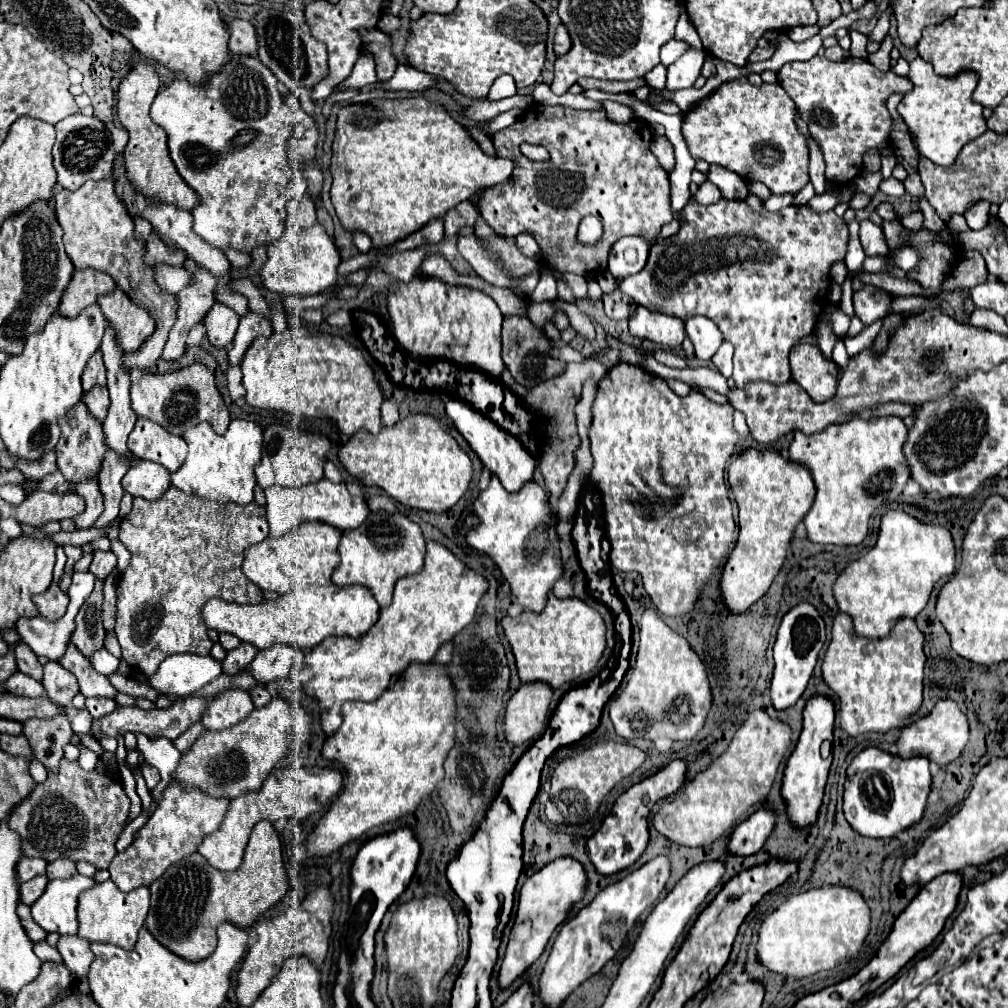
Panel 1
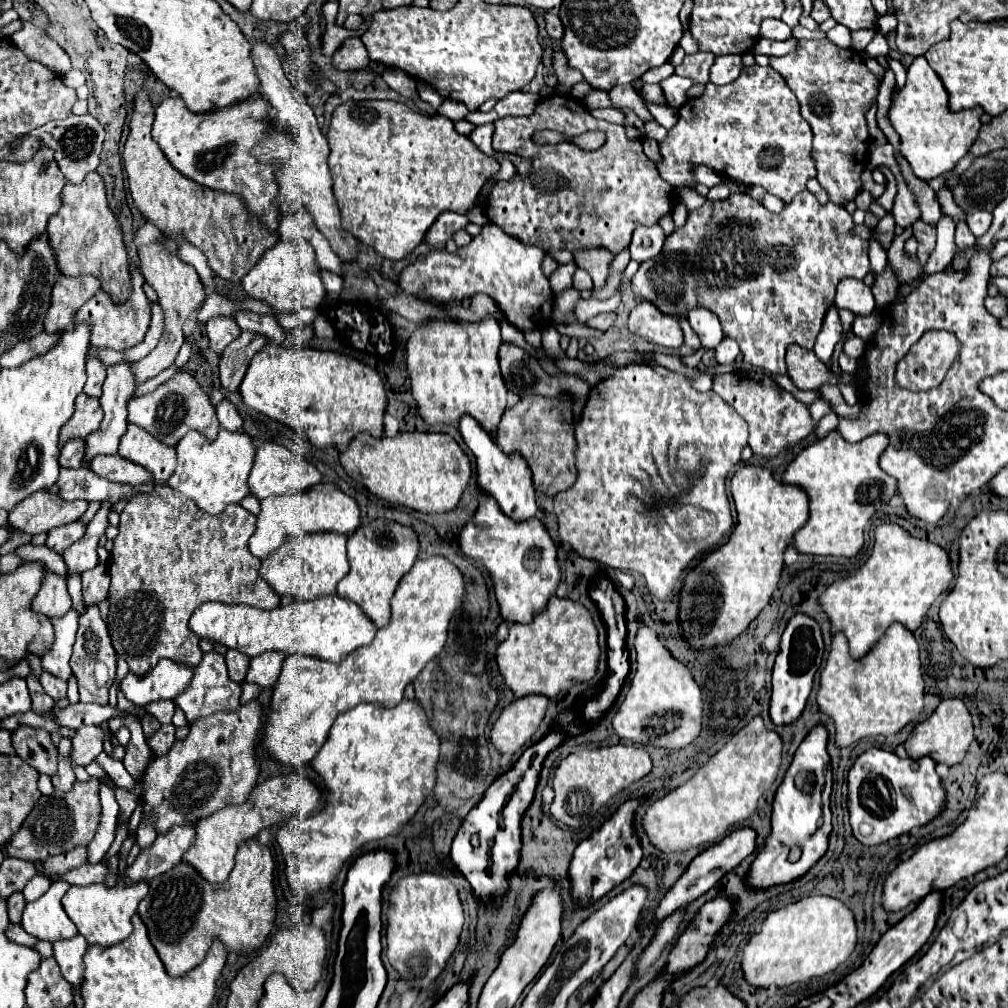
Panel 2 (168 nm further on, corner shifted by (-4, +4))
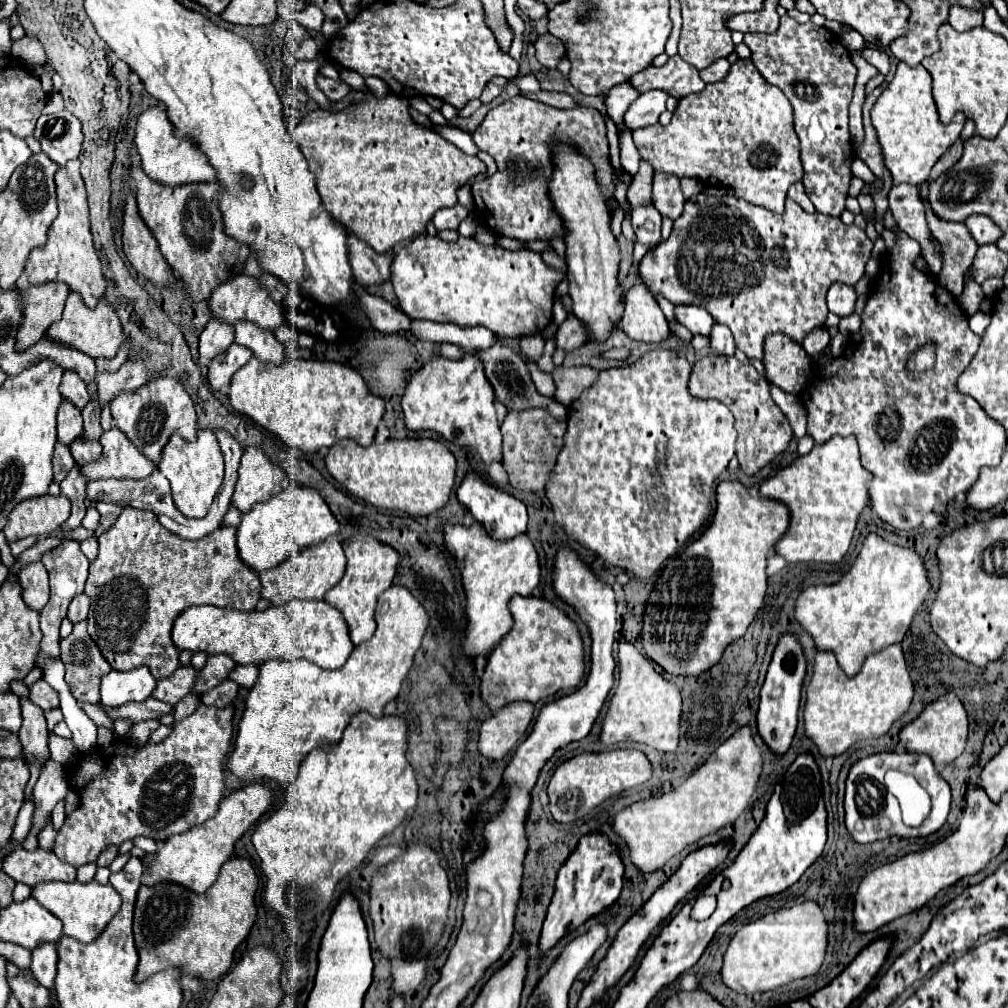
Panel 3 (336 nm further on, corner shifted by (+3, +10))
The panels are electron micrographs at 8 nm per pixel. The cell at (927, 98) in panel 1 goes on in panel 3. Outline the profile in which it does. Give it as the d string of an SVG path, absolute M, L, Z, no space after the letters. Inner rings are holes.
M899 62L895 78L881 92L871 110L871 122L883 148L885 166L893 174L893 184L921 184L929 178L933 164L961 136L965 114L957 112L949 124L943 124L937 116L935 100L931 96L931 74L921 64L905 66L905 62Z

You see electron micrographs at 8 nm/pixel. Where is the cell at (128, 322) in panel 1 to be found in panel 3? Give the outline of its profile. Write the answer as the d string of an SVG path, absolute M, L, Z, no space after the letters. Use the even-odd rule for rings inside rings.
M71 292L63 310L63 318L49 328L49 336L57 342L67 344L69 348L77 348L89 354L91 358L99 358L99 356L113 358L125 340L125 330L121 326L121 320L117 318L117 310L113 310L113 306L105 302L105 298L95 308L89 308L85 306L85 302L81 302L81 294Z

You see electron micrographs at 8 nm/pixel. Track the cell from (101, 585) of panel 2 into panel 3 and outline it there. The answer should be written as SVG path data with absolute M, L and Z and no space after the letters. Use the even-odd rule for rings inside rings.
M85 592L83 594L79 594L77 598L73 598L73 602L71 602L71 606L69 606L69 612L67 612L67 618L71 620L71 622L81 622L81 620L85 620L87 618L87 612L89 612L89 598L85 596Z

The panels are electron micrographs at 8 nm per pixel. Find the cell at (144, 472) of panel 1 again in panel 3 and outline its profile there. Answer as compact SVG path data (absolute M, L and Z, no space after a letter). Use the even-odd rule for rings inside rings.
M75 440L69 444L69 448L79 466L87 466L89 462L95 462L97 458L101 458L99 440Z

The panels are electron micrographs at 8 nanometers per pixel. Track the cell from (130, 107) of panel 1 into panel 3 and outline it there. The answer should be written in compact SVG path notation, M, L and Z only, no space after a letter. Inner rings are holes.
M135 162L131 164L131 180L137 180L135 188L139 214L157 238L161 254L169 266L189 284L187 292L191 294L191 300L199 302L209 298L219 284L243 270L251 248L225 234L225 224L219 210L221 186L217 186L217 182L161 186L161 182L147 178L141 164Z

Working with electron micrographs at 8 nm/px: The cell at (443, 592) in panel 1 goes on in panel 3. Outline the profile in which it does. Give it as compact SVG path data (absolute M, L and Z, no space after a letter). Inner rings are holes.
M393 584L379 596L375 608L375 622L377 630L373 638L361 642L361 646L355 646L349 660L339 670L323 670L307 660L283 660L283 658L273 658L259 666L259 680L255 682L255 686L247 696L247 708L237 726L235 750L227 760L227 768L233 774L237 774L243 780L267 776L277 780L279 784L289 786L297 780L299 766L305 754L317 746L337 742L341 738L343 728L347 726L349 718L355 712L369 710L377 718L383 714L385 704L399 694L401 682L405 680L407 672L413 666L413 656L429 628L429 614L407 586Z

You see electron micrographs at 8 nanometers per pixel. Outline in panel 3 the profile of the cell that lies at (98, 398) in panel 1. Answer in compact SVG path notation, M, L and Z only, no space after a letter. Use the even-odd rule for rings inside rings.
M61 402L57 412L57 440L63 444L71 444L75 438L83 434L83 416L77 406L71 402Z

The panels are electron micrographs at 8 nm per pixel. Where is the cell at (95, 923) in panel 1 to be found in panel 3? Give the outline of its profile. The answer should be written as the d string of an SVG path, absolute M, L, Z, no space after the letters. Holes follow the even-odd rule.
M47 882L47 884L39 884L31 890L31 894L39 900L39 904L43 904L49 912L53 912L61 922L63 922L63 934L89 944L93 942L101 930L105 930L105 926L111 922L111 918L117 914L117 910L121 908L121 894L117 894L117 890L113 890L111 884L99 884L99 882L89 882L89 884L81 884L81 882Z

